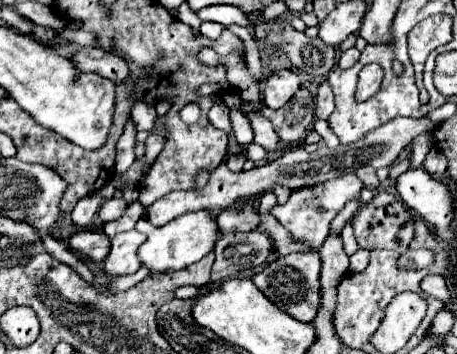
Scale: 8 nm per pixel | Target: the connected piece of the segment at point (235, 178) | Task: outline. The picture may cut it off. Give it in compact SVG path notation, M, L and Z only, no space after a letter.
M399 118L399 120L391 120L389 124L385 124L383 128L377 128L375 132L369 132L367 136L363 136L363 140L355 142L355 144L347 144L347 146L337 146L337 148L319 148L315 152L307 152L303 148L299 150L291 150L287 154L283 154L281 158L273 160L271 164L265 164L261 168L253 168L247 172L237 172L233 174L225 164L219 164L219 168L215 168L209 176L207 186L201 192L169 192L167 196L163 196L159 202L155 202L153 206L149 206L145 210L145 218L155 224L155 226L163 226L167 224L171 218L177 218L181 214L187 214L191 210L227 210L233 204L241 202L241 200L249 200L249 198L259 198L263 192L269 192L275 186L287 186L291 190L297 188L307 188L307 186L315 186L321 182L327 182L331 178L339 178L343 174L353 172L359 166L373 166L373 168L383 168L389 166L397 154L409 146L419 134L427 134L433 132L435 124L429 118Z

